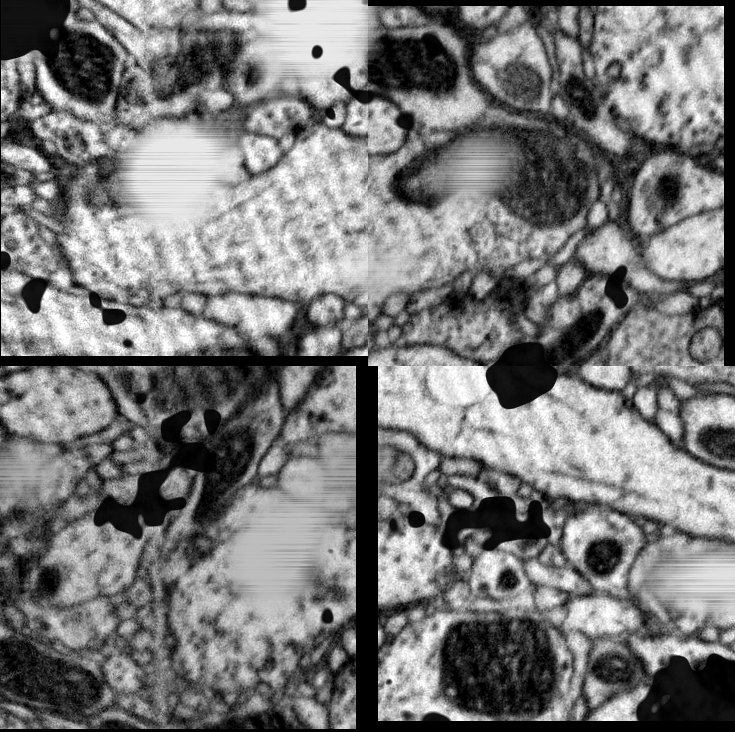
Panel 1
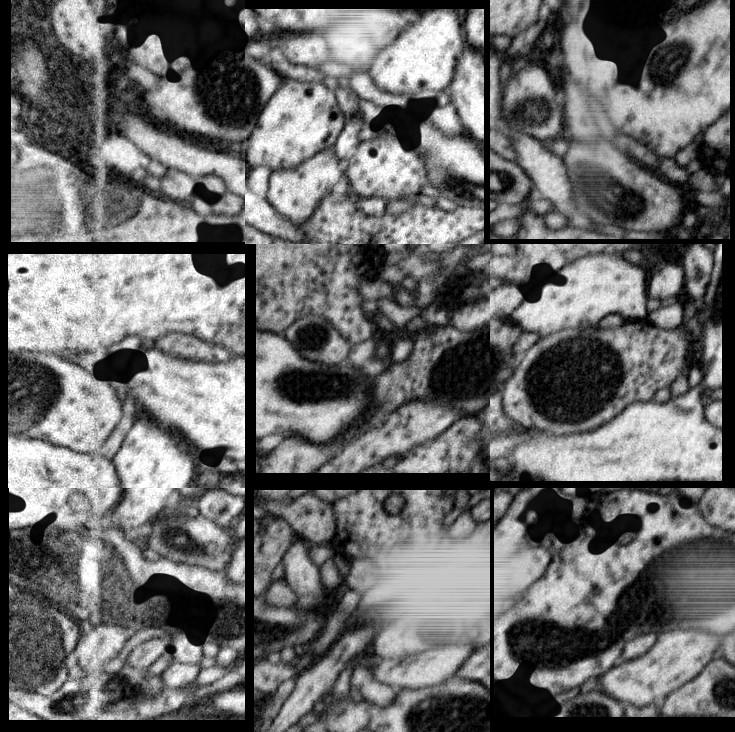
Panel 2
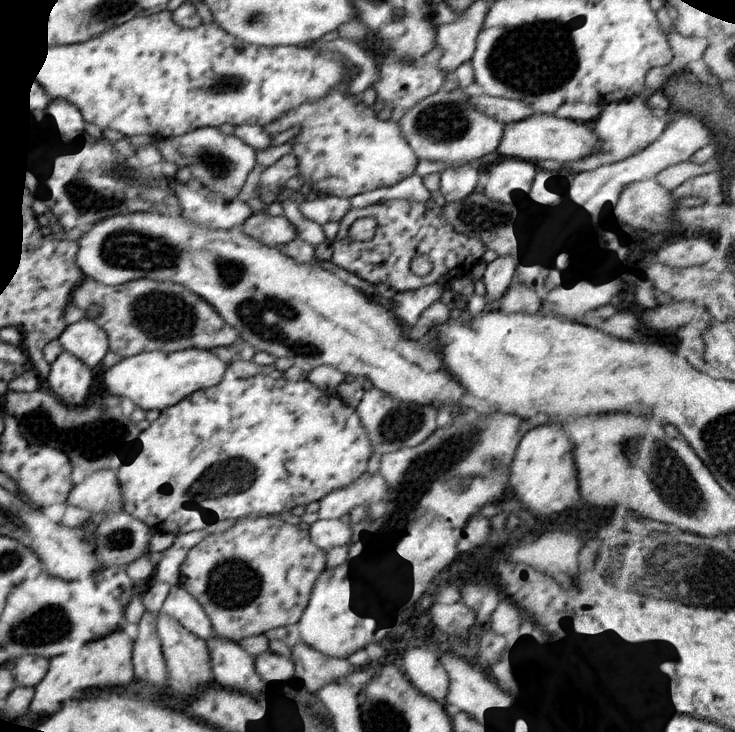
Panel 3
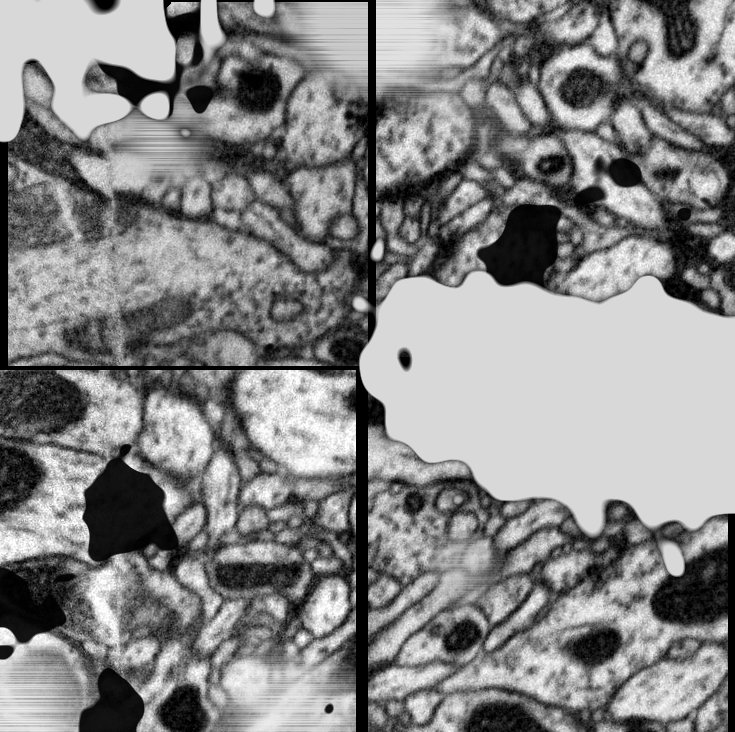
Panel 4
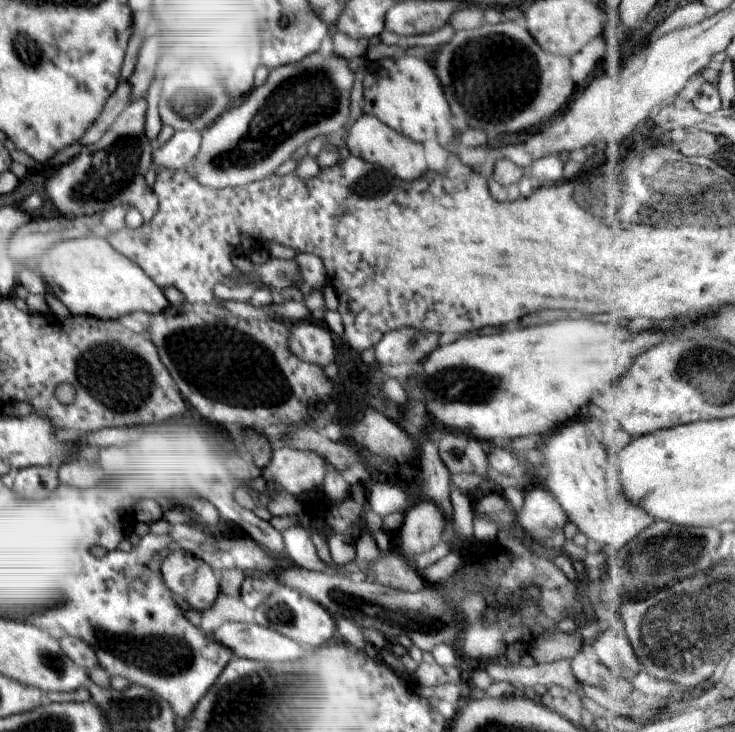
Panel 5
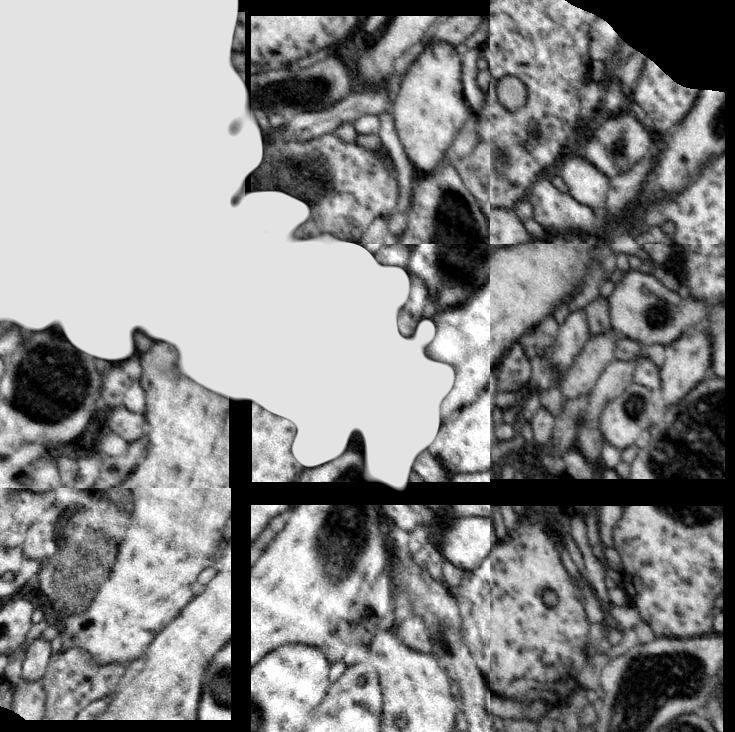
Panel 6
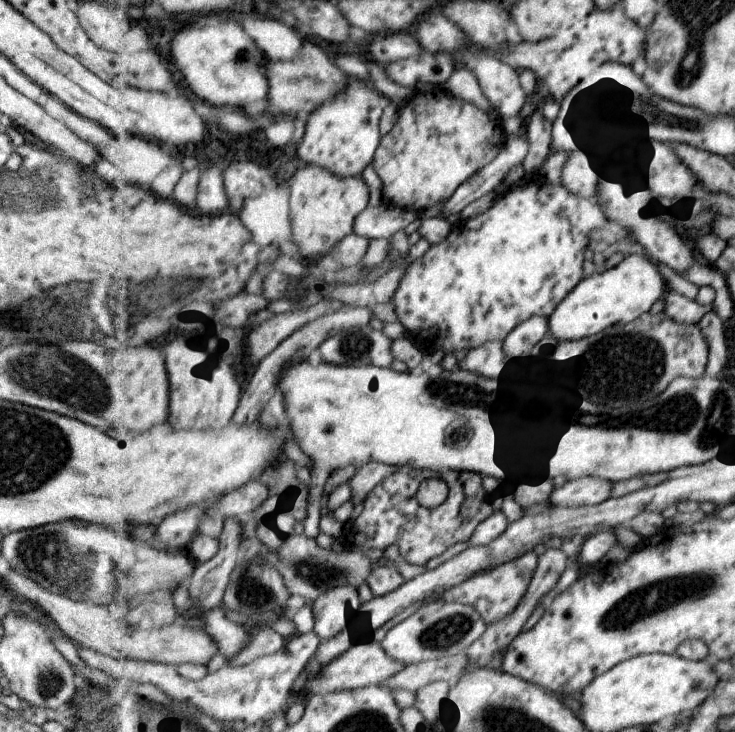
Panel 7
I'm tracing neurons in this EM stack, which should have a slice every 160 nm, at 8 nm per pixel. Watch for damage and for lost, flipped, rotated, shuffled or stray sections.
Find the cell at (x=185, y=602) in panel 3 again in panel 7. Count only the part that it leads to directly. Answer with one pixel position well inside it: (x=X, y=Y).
(x=465, y=83)

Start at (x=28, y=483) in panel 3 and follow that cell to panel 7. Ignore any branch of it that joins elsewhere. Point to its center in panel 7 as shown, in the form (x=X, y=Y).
(x=668, y=176)

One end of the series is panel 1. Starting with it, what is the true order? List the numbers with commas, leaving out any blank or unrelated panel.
1, 6, 5, 2, 4, 7, 3

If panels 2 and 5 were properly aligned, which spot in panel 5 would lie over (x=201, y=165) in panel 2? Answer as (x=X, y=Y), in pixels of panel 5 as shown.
(x=512, y=154)

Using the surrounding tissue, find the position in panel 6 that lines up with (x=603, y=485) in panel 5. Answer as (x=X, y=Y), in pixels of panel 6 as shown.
(x=391, y=661)

